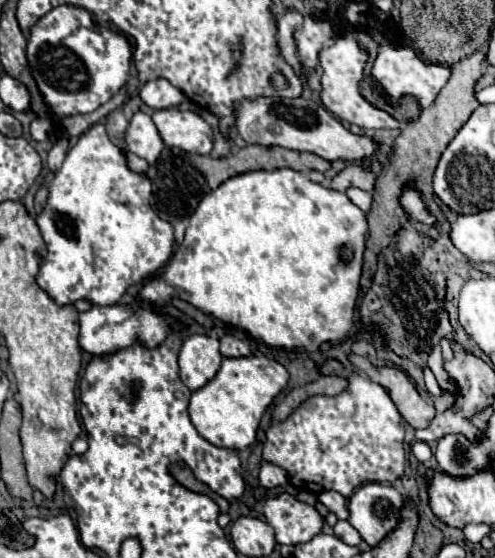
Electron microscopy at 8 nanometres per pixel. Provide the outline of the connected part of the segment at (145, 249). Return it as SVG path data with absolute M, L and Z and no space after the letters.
M102 122L80 134L78 142L68 150L62 168L54 174L48 190L50 196L44 212L36 218L48 246L36 282L58 304L72 304L82 298L102 306L116 304L128 286L150 278L170 260L174 250L174 230L150 208L150 180L144 174L130 172L124 152L110 142Z

